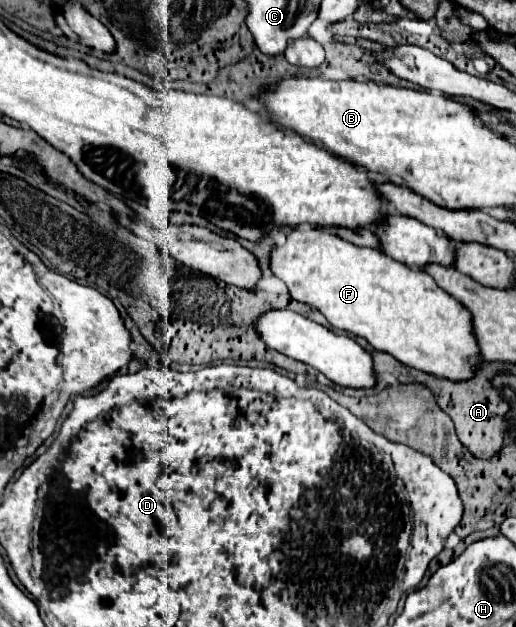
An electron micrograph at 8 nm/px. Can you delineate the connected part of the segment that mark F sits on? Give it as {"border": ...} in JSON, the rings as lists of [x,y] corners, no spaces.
{"border":[[[299,226],[293,230],[293,234],[287,234],[285,246],[277,246],[271,252],[271,270],[287,284],[295,300],[317,308],[331,326],[365,338],[375,350],[391,354],[405,366],[445,380],[471,380],[483,362],[473,334],[471,312],[451,294],[439,288],[427,272],[419,272],[407,264],[391,260],[379,250],[345,242],[325,228]]]}

